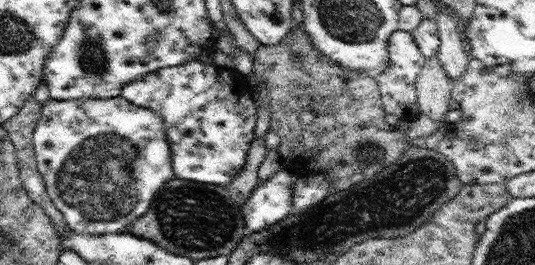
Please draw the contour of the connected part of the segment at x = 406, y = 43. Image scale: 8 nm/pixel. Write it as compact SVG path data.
M394 30L388 38L388 59L390 64L382 72L375 76L379 87L381 103L388 115L395 115L400 121L412 122L420 116L417 105L417 77L423 65L426 63L422 51L418 49L416 41L410 32L404 30Z

